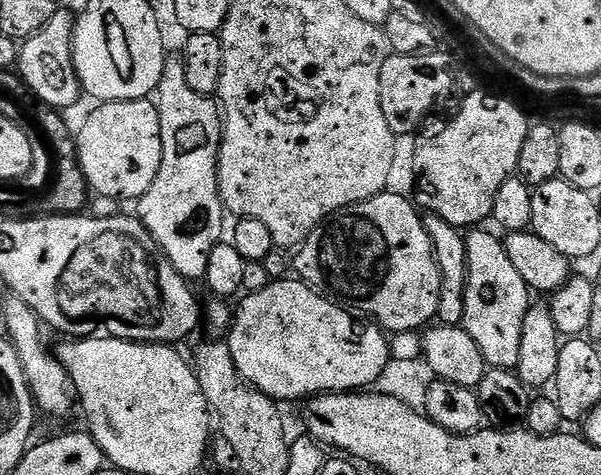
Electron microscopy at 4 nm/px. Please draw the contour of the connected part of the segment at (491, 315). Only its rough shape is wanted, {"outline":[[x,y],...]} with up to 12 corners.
{"outline":[[466,235],[462,326],[515,369],[530,288],[504,239]]}

